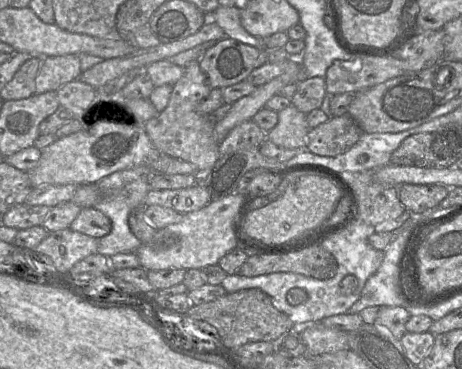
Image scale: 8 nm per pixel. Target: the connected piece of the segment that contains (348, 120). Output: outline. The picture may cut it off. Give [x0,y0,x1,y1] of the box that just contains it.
[306,114,362,157]

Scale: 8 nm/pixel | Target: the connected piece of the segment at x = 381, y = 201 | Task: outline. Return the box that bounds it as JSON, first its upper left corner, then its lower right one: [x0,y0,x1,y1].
[370,187,411,233]

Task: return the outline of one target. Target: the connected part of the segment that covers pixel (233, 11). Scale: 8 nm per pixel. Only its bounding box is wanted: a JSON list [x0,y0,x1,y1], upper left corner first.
[207,3,265,49]

